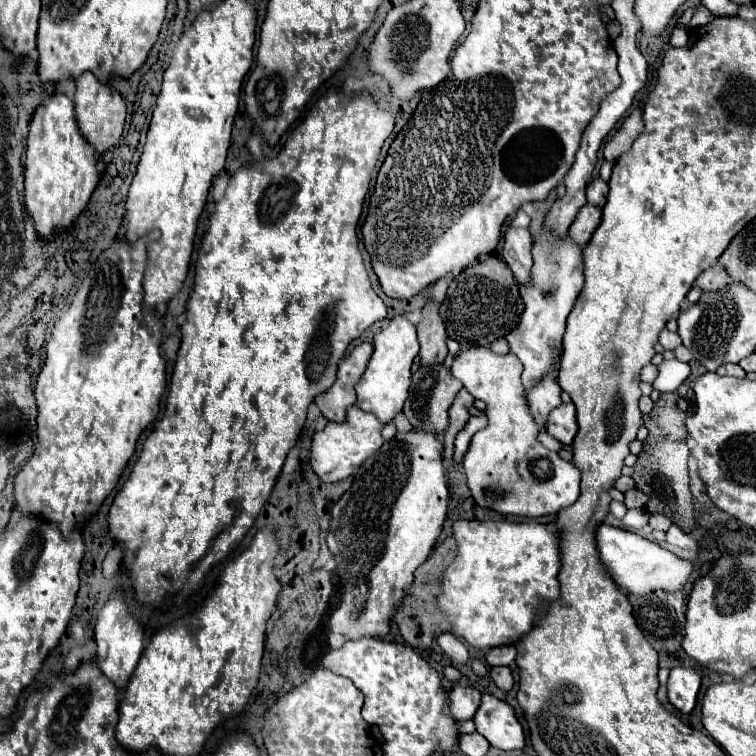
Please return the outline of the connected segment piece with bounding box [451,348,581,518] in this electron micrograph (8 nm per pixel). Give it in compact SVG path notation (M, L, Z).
M469 348L453 360L451 372L463 382L469 394L487 404L485 414L489 424L473 436L463 458L463 472L475 504L505 516L515 514L525 518L557 514L569 508L579 498L581 470L539 442L541 426L535 422L525 398L521 382L523 364L519 358L513 352L495 354L489 348Z

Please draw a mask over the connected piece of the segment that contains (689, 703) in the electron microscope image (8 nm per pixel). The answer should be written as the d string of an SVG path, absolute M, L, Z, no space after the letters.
M677 666L669 674L667 690L669 702L683 714L689 714L697 704L697 694L701 688L701 676L693 668Z

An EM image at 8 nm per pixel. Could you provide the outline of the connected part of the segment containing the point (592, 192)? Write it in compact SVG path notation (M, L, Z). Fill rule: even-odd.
M593 180L587 186L587 204L603 208L605 206L605 198L607 198L607 184L603 180Z

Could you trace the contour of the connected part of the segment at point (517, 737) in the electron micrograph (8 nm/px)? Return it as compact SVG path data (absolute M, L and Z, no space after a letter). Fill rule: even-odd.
M483 694L483 702L473 718L476 731L499 750L523 750L525 734L515 718L515 710L489 694Z

